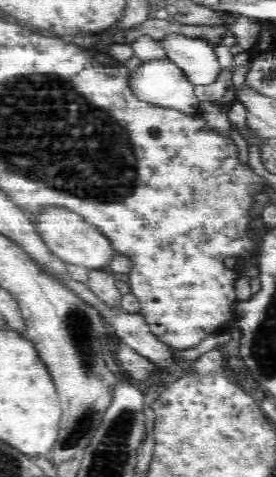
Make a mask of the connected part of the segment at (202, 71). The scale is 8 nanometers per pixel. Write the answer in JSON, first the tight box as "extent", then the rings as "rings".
{"extent":[164,33,222,86],"rings":[[[170,33],[164,38],[164,47],[166,58],[178,65],[194,86],[214,82],[222,70],[214,47],[204,38]]]}

